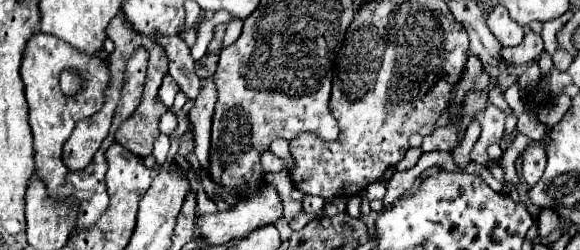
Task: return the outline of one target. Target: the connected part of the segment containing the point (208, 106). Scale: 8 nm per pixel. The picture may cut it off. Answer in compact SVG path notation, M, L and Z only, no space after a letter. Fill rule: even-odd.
M201 81L203 87L199 91L199 97L189 111L189 121L193 127L193 141L195 141L195 155L203 167L203 171L209 175L209 151L211 151L211 141L209 141L209 129L211 129L211 117L217 101L217 89L213 81Z

